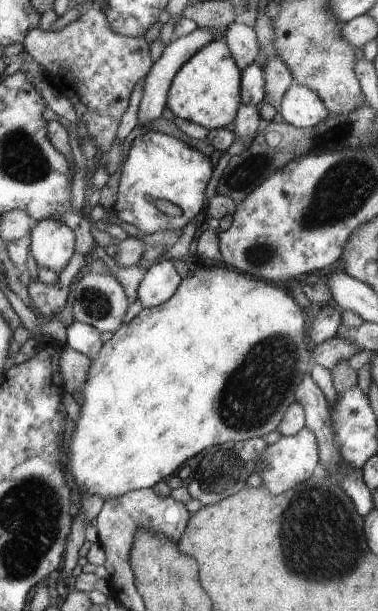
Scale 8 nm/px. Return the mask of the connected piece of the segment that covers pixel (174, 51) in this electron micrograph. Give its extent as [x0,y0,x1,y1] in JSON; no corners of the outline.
[136,28,216,127]

